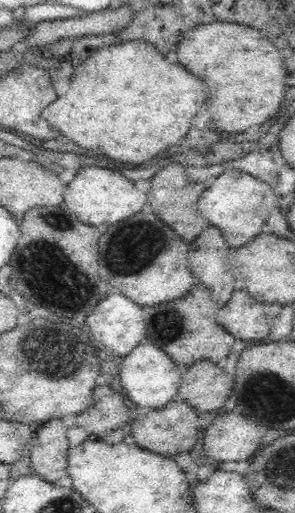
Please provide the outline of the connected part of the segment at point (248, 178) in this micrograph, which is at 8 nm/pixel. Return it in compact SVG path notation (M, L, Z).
M238 169L221 172L207 191L197 199L197 207L209 225L217 227L231 248L247 245L261 233L262 225L276 205L276 195L271 184L261 181L250 172Z

